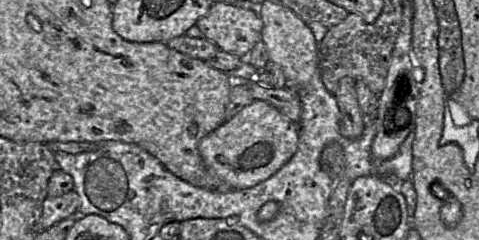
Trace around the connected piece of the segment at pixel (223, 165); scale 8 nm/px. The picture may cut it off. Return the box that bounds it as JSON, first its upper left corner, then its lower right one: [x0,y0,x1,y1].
[198,100,298,189]

